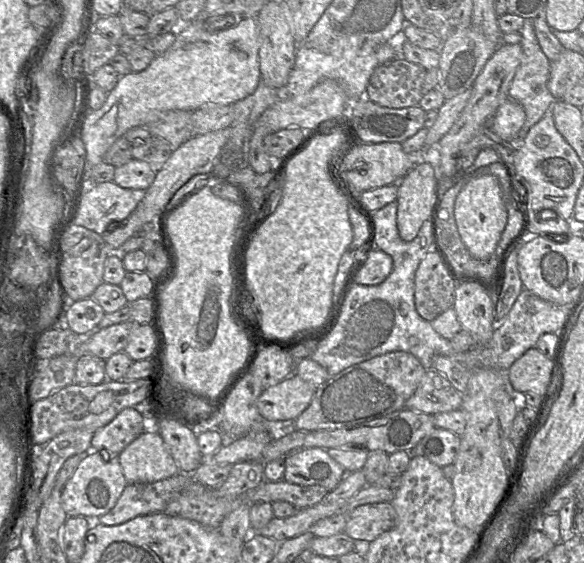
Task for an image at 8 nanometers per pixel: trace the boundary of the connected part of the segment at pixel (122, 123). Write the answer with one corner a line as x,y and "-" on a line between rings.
256,18
242,19
235,27
222,31
208,31
203,21
192,21
182,23
174,33
176,40
168,50
156,55
145,70
120,76
116,86
107,94
104,105
98,110
89,110
79,138
52,153
50,170
66,190
75,188
83,169
90,170
103,162
111,145
129,129
153,124
171,110
195,111
206,103
233,105
256,90
261,81
259,26

